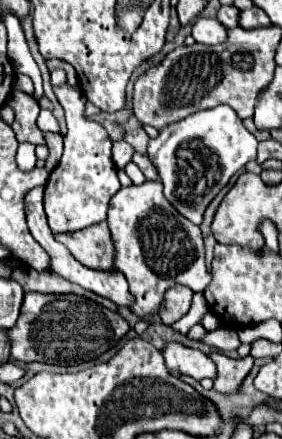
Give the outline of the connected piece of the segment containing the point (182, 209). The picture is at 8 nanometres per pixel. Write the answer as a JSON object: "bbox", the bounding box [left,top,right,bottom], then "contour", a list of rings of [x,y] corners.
{"bbox":[146,105,258,225],"contour":[[[218,105],[208,111],[192,113],[186,119],[174,121],[174,123],[166,125],[164,129],[160,129],[158,137],[150,139],[146,155],[152,161],[152,165],[156,167],[158,181],[164,185],[164,197],[174,205],[174,209],[180,215],[190,219],[194,225],[200,225],[206,207],[220,193],[220,189],[230,181],[230,177],[234,173],[238,173],[240,169],[244,169],[244,165],[248,161],[256,159],[256,147],[258,147],[256,137],[244,127],[242,119],[232,111],[232,107]]]}

